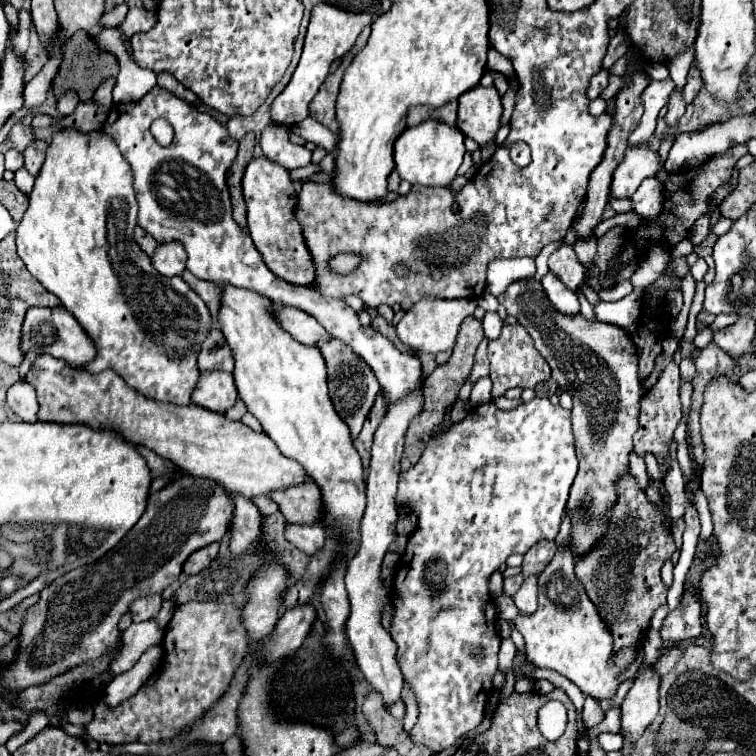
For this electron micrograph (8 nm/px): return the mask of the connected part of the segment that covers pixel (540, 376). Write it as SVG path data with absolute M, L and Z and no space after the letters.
M504 326L500 338L490 340L488 344L488 358L490 358L490 380L492 380L492 400L506 394L508 388L520 386L520 388L534 388L538 382L544 382L550 378L550 366L540 356L540 352L534 348L534 342L530 334L524 330L524 326Z

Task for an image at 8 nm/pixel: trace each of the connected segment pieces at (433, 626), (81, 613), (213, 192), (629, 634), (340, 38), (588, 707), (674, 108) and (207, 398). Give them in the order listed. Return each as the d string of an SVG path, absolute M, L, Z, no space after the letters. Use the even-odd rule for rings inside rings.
M534 398L528 404L522 404L510 412L504 412L500 408L496 408L494 402L486 402L480 406L474 406L472 410L468 410L466 418L460 422L450 424L448 428L442 428L428 444L426 450L422 454L422 458L418 460L416 466L410 466L408 470L400 472L400 482L398 482L398 492L396 492L396 506L408 506L410 512L414 512L418 516L418 526L412 532L406 552L400 558L398 564L398 572L394 576L394 594L392 594L392 602L394 602L394 620L392 620L392 640L398 646L396 658L400 664L400 670L406 678L406 682L412 686L414 694L418 696L418 706L420 706L420 714L418 714L418 722L412 728L412 740L416 744L426 744L432 748L432 752L442 752L448 746L452 746L458 738L462 738L466 732L474 730L482 720L484 720L484 708L488 702L488 696L492 692L492 676L498 670L498 648L500 648L500 636L496 630L496 606L490 600L488 594L488 578L492 576L494 570L498 570L500 564L506 562L506 558L510 554L526 554L538 540L554 540L558 530L560 530L560 522L562 522L562 510L566 508L566 500L568 500L568 490L574 482L578 470L578 460L576 460L576 452L574 452L574 436L572 436L572 424L570 424L570 410L564 410L560 406L554 406L548 398Z
M182 474L180 478L168 482L160 492L150 494L148 506L142 518L110 552L106 552L100 560L88 566L76 568L56 578L52 584L48 584L40 592L40 600L26 612L22 630L18 634L20 652L16 660L2 672L2 682L12 692L20 692L28 686L44 684L52 680L54 676L68 672L70 668L78 664L84 664L88 660L96 660L108 654L108 650L116 646L116 640L120 634L118 620L124 612L128 612L128 606L136 598L164 592L166 586L176 582L186 558L202 546L220 542L222 536L230 530L232 516L234 516L234 502L230 498L230 492L218 482L208 480L208 478L196 478L196 476Z
M156 88L140 102L114 104L104 130L112 134L122 156L132 164L134 190L140 206L138 226L152 234L160 244L172 240L180 242L188 252L188 270L196 278L222 286L230 284L254 290L270 298L274 304L286 304L308 312L326 328L330 336L352 346L352 350L356 350L356 354L360 354L368 366L372 366L388 402L406 396L420 384L420 358L400 352L372 326L362 326L358 314L344 300L324 298L314 288L288 284L268 270L252 238L242 232L232 218L226 172L238 156L238 142L210 114L190 108L184 100L176 98L168 90ZM156 118L168 120L174 128L172 144L160 146L154 140L150 124Z
M624 476L618 482L618 504L612 508L612 522L608 528L608 534L598 542L598 546L592 550L592 554L586 554L584 558L578 558L576 562L576 576L586 586L586 592L590 600L598 606L600 616L608 624L614 636L614 650L622 650L628 646L638 646L644 640L644 632L650 626L650 620L654 612L666 602L668 588L664 586L660 578L660 568L668 556L672 556L676 550L672 536L664 528L664 516L660 510L646 498L646 494L638 488L634 476Z
M318 4L316 8L312 8L302 58L292 74L292 80L284 88L284 92L272 102L272 122L282 124L282 126L294 126L294 124L302 122L304 118L308 118L308 106L310 106L312 98L316 96L318 88L322 86L324 78L328 76L330 64L336 58L344 56L354 46L362 26L368 25L370 22L373 22L373 18L368 12L352 14L352 12L344 12L344 10L328 6L328 4Z
M586 698L584 702L584 724L600 724L604 720L604 710L594 698Z
M674 90L670 95L670 102L668 102L668 114L666 114L666 124L668 126L676 126L676 122L680 120L680 116L686 112L686 102L682 96L682 90Z
M202 372L196 388L192 390L192 404L202 406L212 412L224 414L224 410L232 408L238 400L234 376L230 372Z

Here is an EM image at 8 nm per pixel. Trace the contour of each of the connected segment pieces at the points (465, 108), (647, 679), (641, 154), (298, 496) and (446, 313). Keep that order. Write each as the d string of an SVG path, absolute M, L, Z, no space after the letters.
M474 86L458 98L458 128L480 146L494 140L500 128L502 104L494 86Z
M648 664L648 670L640 672L634 678L630 692L620 704L620 734L630 744L636 744L636 740L644 734L648 724L652 724L652 716L658 714L658 686L660 674L656 672L654 664Z
M650 144L628 146L624 160L612 176L610 194L616 198L630 198L646 178L654 178L662 170L662 158Z
M306 480L304 484L290 486L284 490L274 490L270 494L270 500L278 504L286 522L322 522L320 490L312 480Z
M422 298L420 302L416 302L416 306L412 306L402 320L396 326L396 332L400 336L400 340L410 346L416 352L430 352L430 354L438 354L444 350L452 350L454 342L456 342L456 334L458 328L462 324L462 320L466 316L470 316L476 308L476 300L474 298L454 298L454 300L444 300L444 298Z

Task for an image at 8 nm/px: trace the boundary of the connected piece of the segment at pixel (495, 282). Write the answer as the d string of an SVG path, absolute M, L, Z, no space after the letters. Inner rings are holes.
M514 258L514 260L492 260L488 266L488 292L494 296L502 294L506 286L520 278L528 278L536 274L536 264L532 258Z

